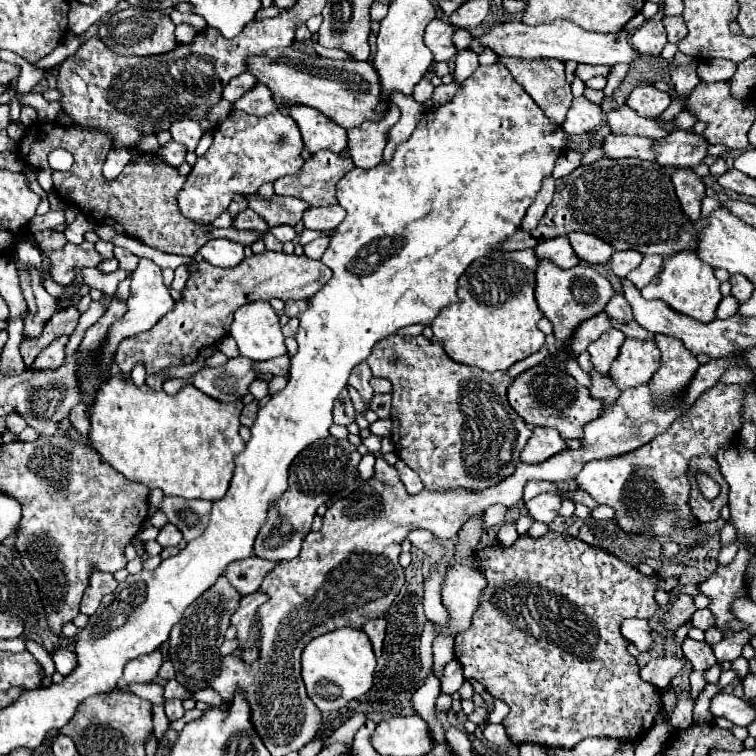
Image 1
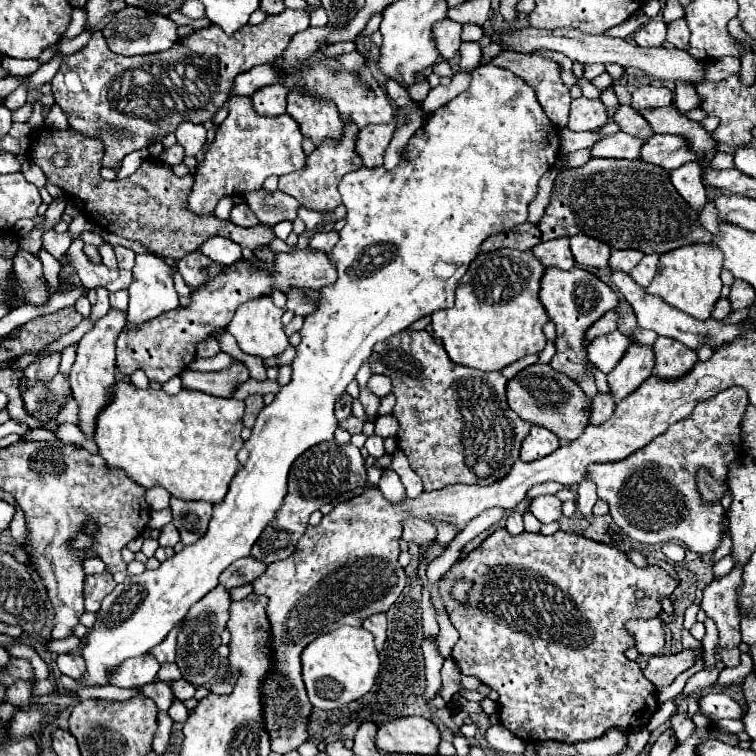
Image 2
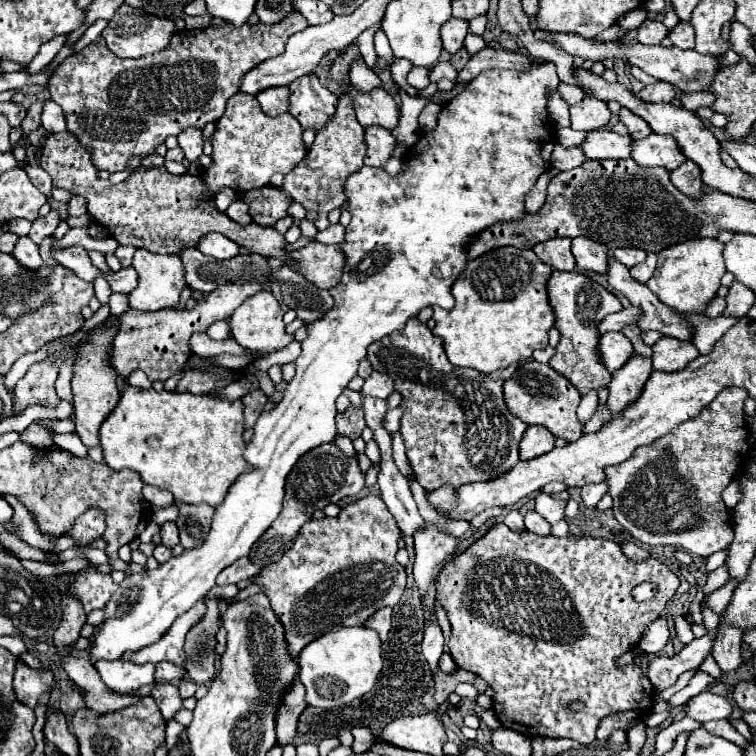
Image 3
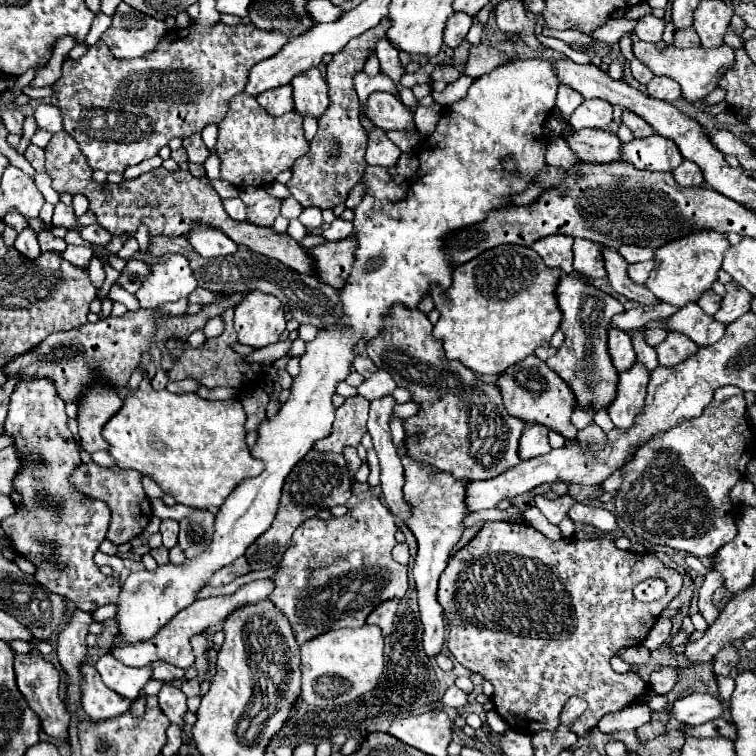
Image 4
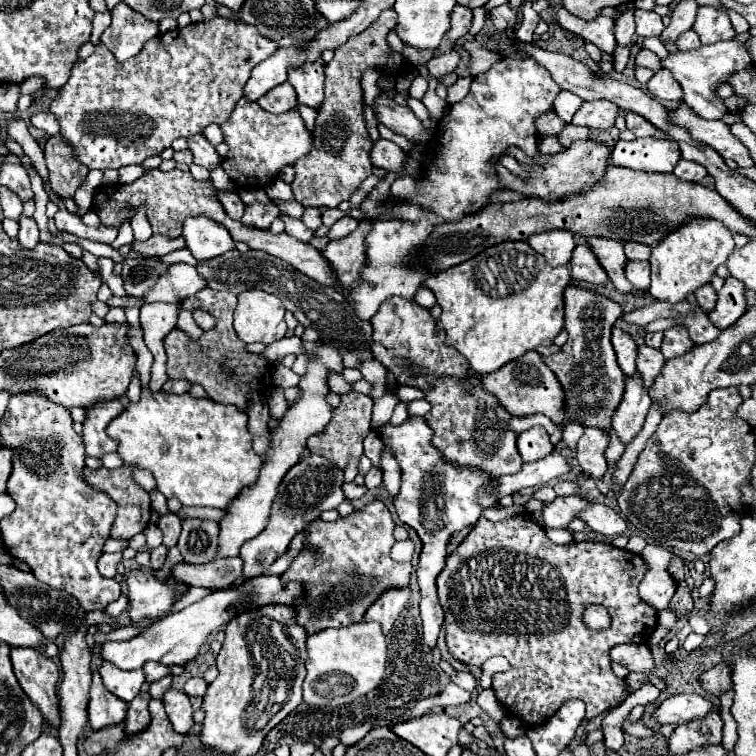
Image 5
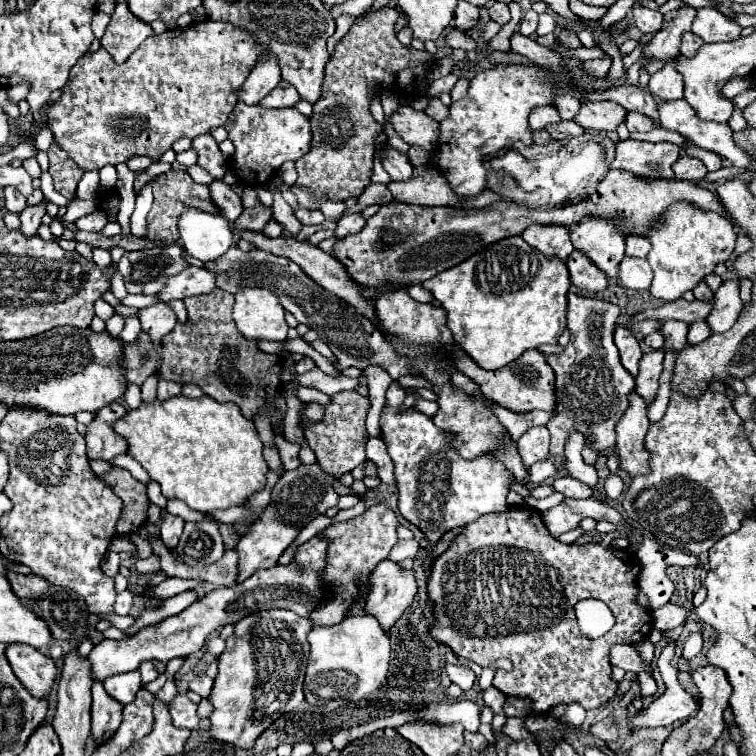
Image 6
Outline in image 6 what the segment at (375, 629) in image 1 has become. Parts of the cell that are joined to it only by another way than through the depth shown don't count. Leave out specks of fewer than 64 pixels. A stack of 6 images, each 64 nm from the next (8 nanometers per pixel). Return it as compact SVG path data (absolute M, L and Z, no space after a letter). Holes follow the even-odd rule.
M382 560L370 576L370 594L364 612L374 616L388 632L416 596L414 570L402 570L392 560Z

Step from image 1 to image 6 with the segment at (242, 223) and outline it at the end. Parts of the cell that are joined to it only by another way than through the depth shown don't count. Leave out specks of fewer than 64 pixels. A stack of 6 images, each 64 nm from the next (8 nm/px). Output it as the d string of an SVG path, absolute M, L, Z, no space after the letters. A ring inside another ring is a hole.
M214 180L214 182L210 184L210 194L212 194L214 204L220 208L222 216L224 216L226 220L234 222L234 220L240 216L240 212L242 212L240 196L238 196L228 184L224 184L224 182L220 182L220 180Z

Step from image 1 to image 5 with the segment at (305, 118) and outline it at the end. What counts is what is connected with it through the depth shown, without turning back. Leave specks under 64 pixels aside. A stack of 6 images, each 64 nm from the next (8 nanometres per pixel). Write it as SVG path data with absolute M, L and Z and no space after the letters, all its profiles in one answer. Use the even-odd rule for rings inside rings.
M320 60L292 68L288 72L288 82L296 90L298 104L310 106L314 110L320 108L320 104L324 102L324 68Z

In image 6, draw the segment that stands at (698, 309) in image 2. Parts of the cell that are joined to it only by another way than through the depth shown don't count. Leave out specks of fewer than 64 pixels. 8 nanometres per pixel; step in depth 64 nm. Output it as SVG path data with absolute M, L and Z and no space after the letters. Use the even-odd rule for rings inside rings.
M688 202L672 204L672 208L668 208L662 220L664 224L654 228L654 232L650 232L648 236L652 244L648 262L654 272L650 294L654 298L674 302L682 298L686 290L694 290L694 286L700 284L704 276L712 274L718 264L732 258L736 232L734 226L720 214L698 210Z

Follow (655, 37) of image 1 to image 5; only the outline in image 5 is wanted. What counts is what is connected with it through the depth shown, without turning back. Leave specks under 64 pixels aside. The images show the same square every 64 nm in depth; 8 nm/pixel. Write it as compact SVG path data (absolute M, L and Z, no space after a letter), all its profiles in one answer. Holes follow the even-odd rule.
M638 10L636 12L636 34L642 38L648 36L660 36L664 30L662 18L656 12L648 12L648 10Z

